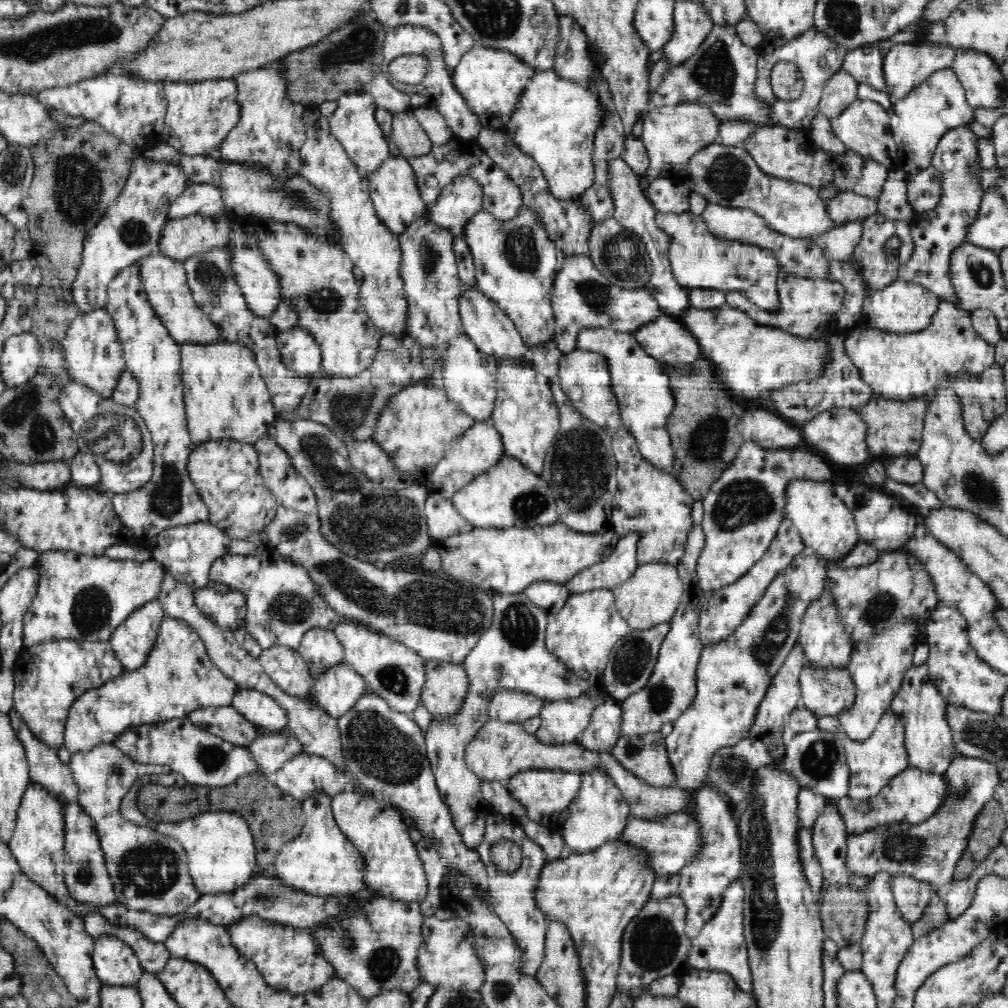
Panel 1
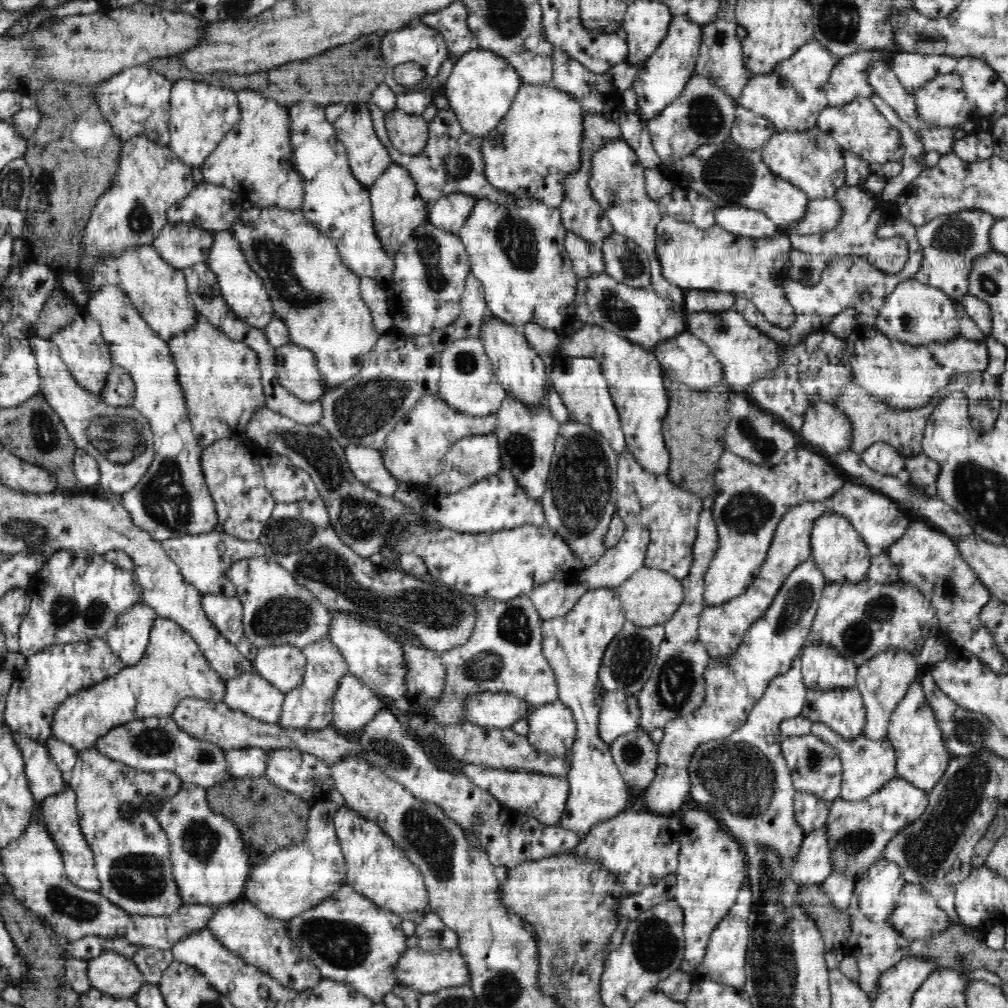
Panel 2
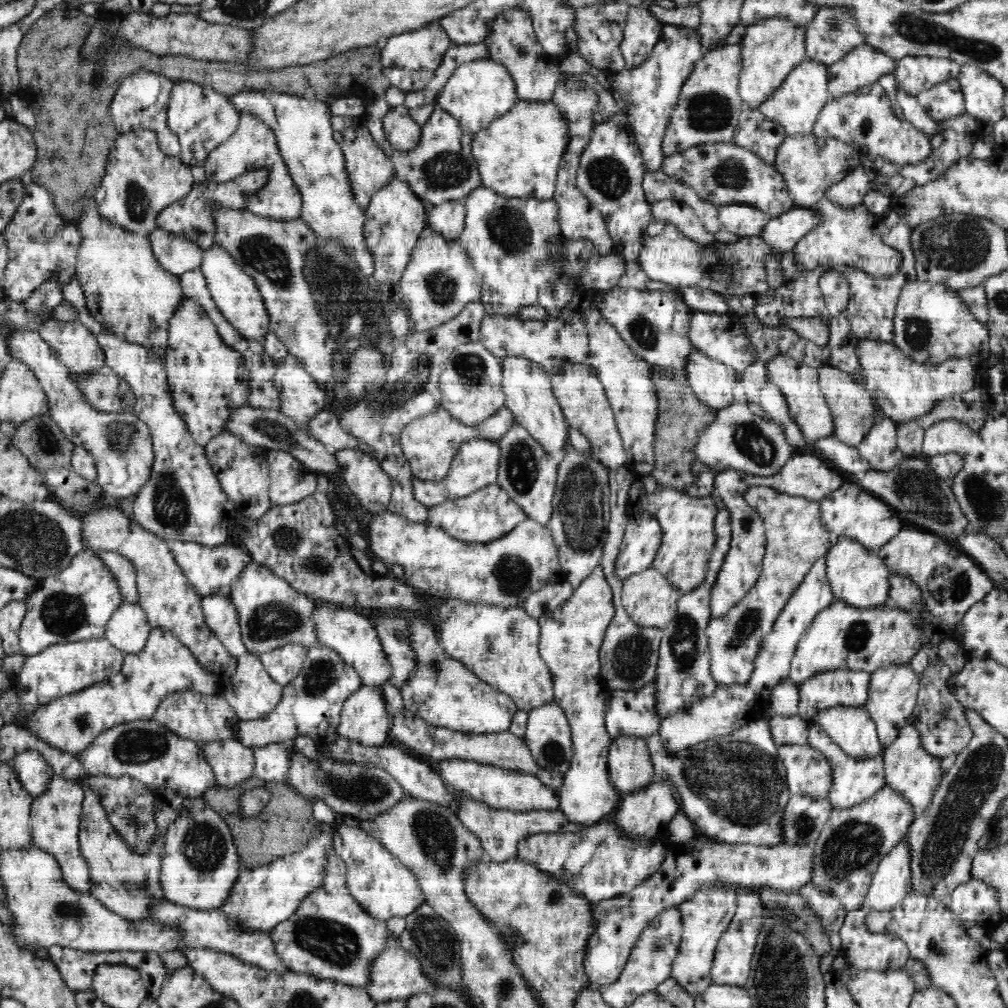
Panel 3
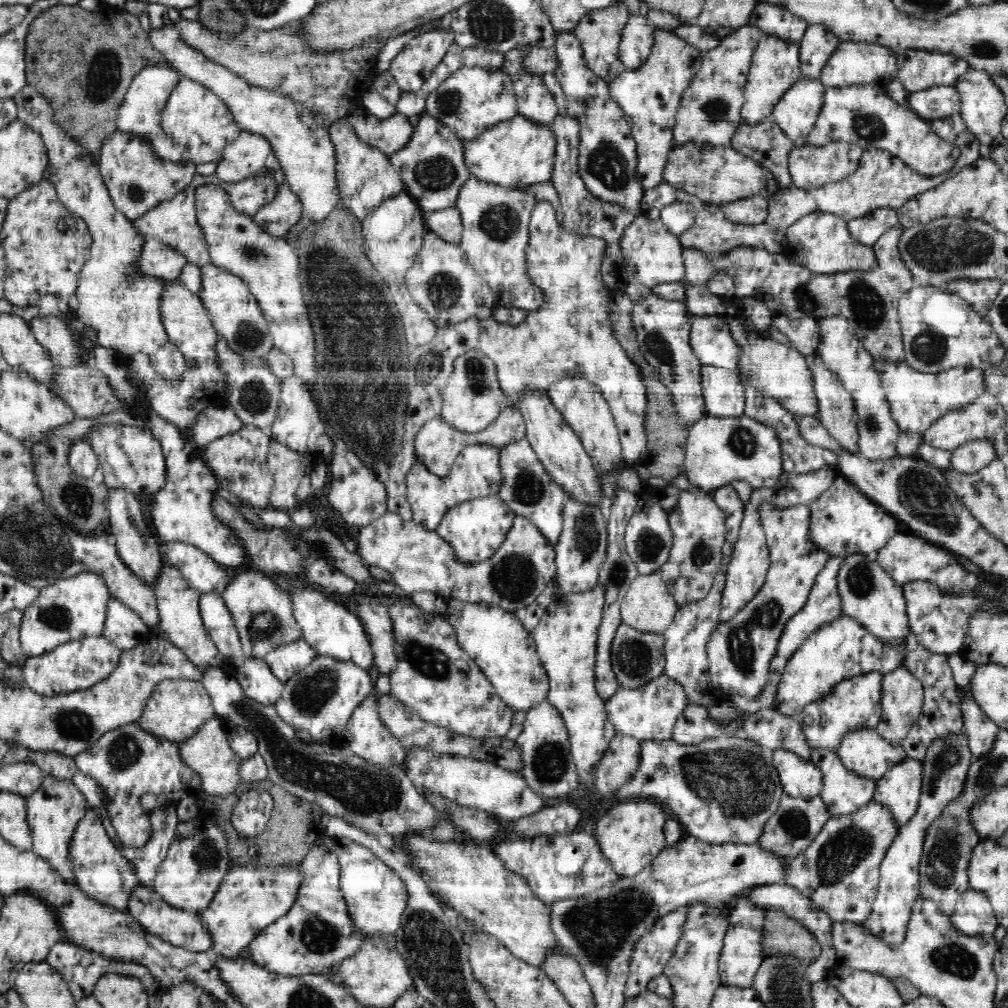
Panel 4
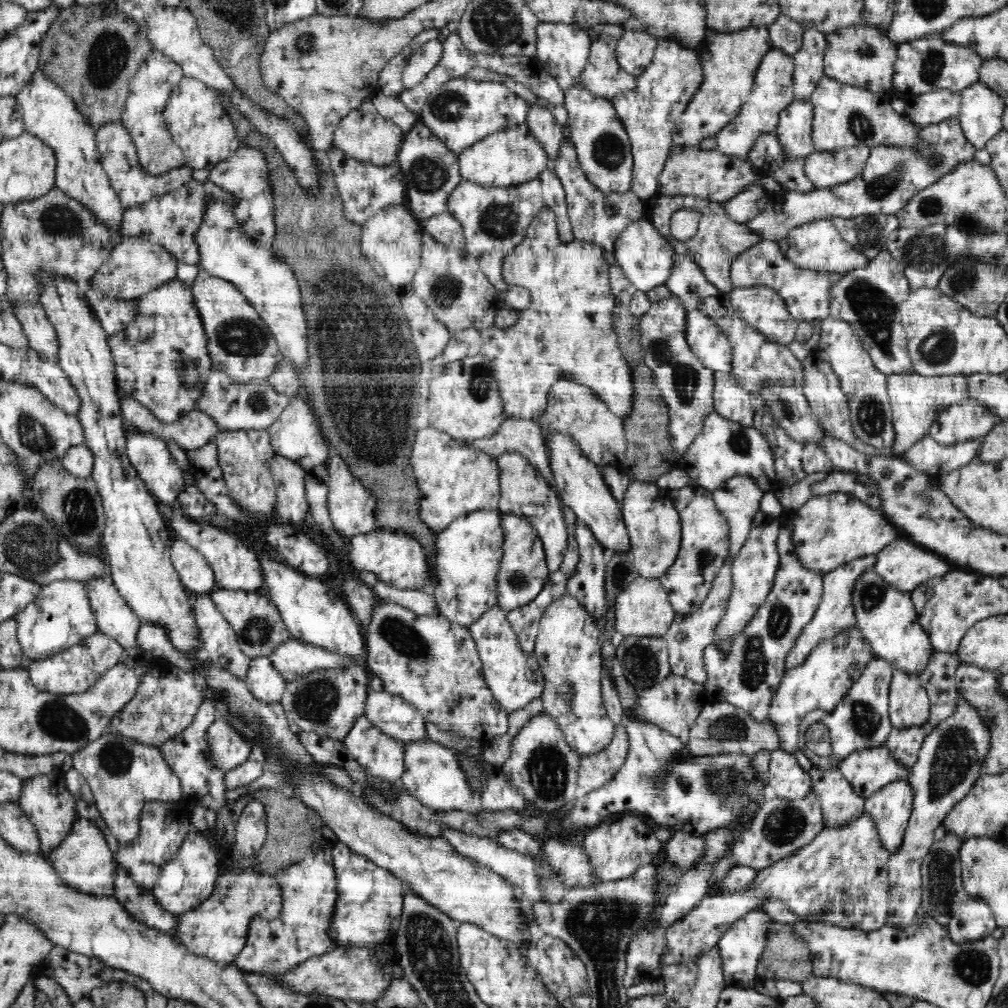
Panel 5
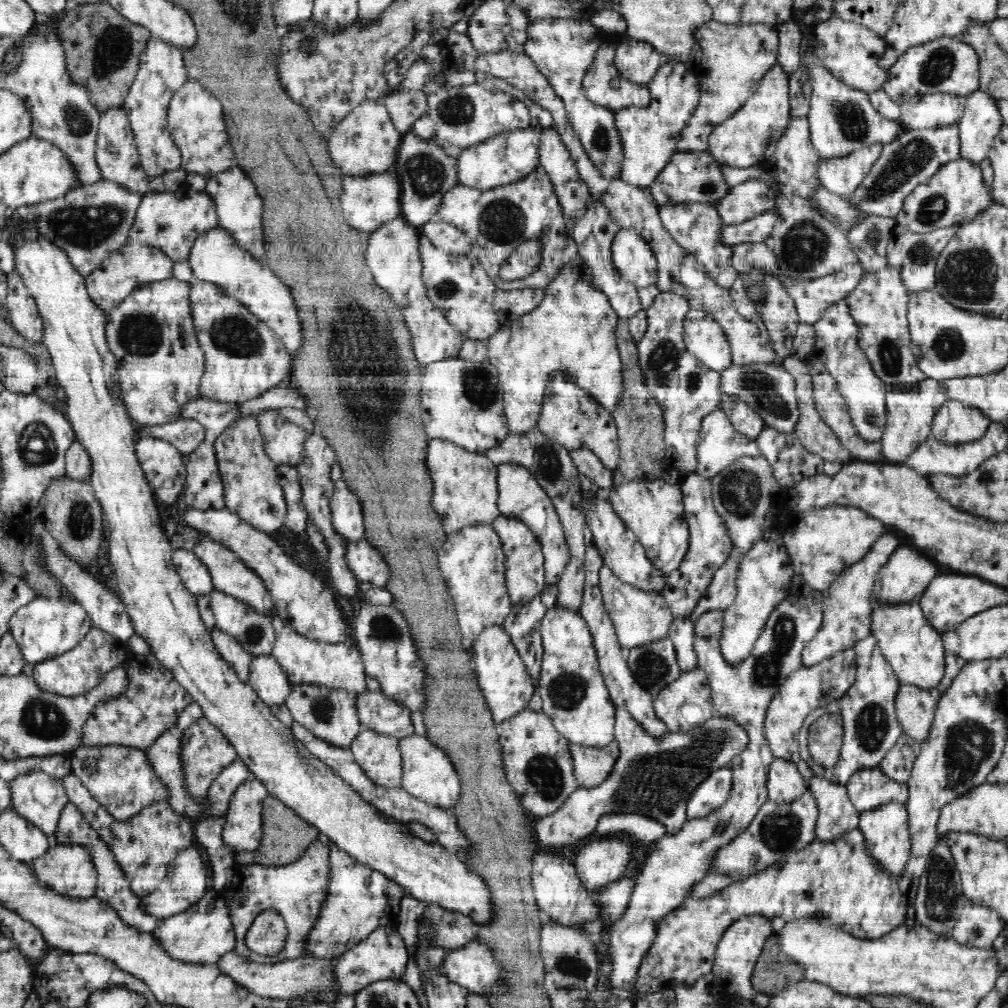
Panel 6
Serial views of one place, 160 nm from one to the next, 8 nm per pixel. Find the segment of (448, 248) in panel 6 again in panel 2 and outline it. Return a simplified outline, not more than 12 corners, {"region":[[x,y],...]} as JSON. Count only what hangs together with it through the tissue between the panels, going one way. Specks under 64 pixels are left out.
{"region":[[452,193],[428,204],[427,221],[459,234],[477,200]]}

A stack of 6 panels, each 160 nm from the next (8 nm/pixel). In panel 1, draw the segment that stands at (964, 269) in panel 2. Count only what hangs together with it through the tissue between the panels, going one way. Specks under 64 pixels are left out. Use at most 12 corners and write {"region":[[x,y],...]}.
{"region":[[968,125],[936,144],[943,202],[910,221],[915,248],[901,281],[963,310],[950,277],[984,194]]}

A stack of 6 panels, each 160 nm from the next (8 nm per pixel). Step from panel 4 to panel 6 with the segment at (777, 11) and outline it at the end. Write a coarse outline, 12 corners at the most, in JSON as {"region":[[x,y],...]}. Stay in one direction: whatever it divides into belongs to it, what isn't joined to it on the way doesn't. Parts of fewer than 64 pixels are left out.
{"region":[[794,19],[777,25],[777,65],[791,76],[802,66],[804,38]]}

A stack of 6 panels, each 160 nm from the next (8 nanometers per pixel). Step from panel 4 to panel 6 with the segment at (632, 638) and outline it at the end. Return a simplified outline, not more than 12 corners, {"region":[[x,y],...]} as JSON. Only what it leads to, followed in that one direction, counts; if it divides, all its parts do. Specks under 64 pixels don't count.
{"region":[[668,637],[625,652],[653,697],[683,674]]}

